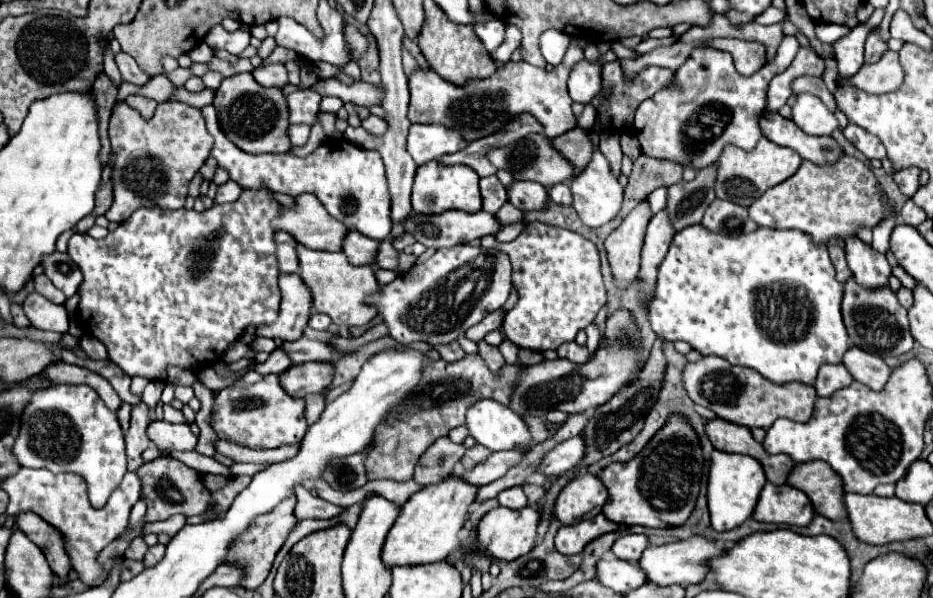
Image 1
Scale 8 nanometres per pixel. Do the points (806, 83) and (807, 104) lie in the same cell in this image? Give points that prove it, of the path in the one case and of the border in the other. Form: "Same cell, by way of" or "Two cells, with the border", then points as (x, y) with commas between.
Two cells, with the border (796, 95), (803, 93), (813, 94), (820, 98), (834, 113)

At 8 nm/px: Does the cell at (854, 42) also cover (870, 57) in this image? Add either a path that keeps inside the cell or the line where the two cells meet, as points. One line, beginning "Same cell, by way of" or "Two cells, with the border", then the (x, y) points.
Two cells, with the border (864, 65), (865, 43), (868, 34), (873, 29), (875, 29)

